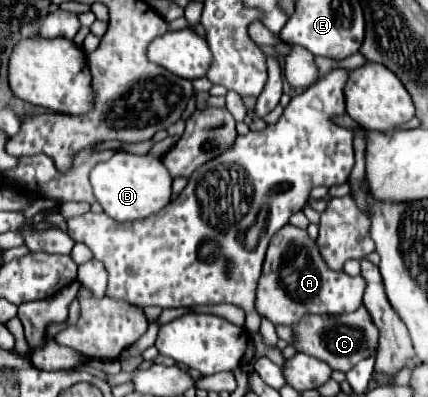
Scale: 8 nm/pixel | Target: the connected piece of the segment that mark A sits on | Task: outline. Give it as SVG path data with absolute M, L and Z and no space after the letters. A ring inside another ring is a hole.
M285 224L271 238L263 274L257 288L257 310L267 316L275 326L295 324L305 312L313 314L349 314L361 306L365 292L365 278L349 276L345 272L333 272L323 262L315 240L305 230Z

